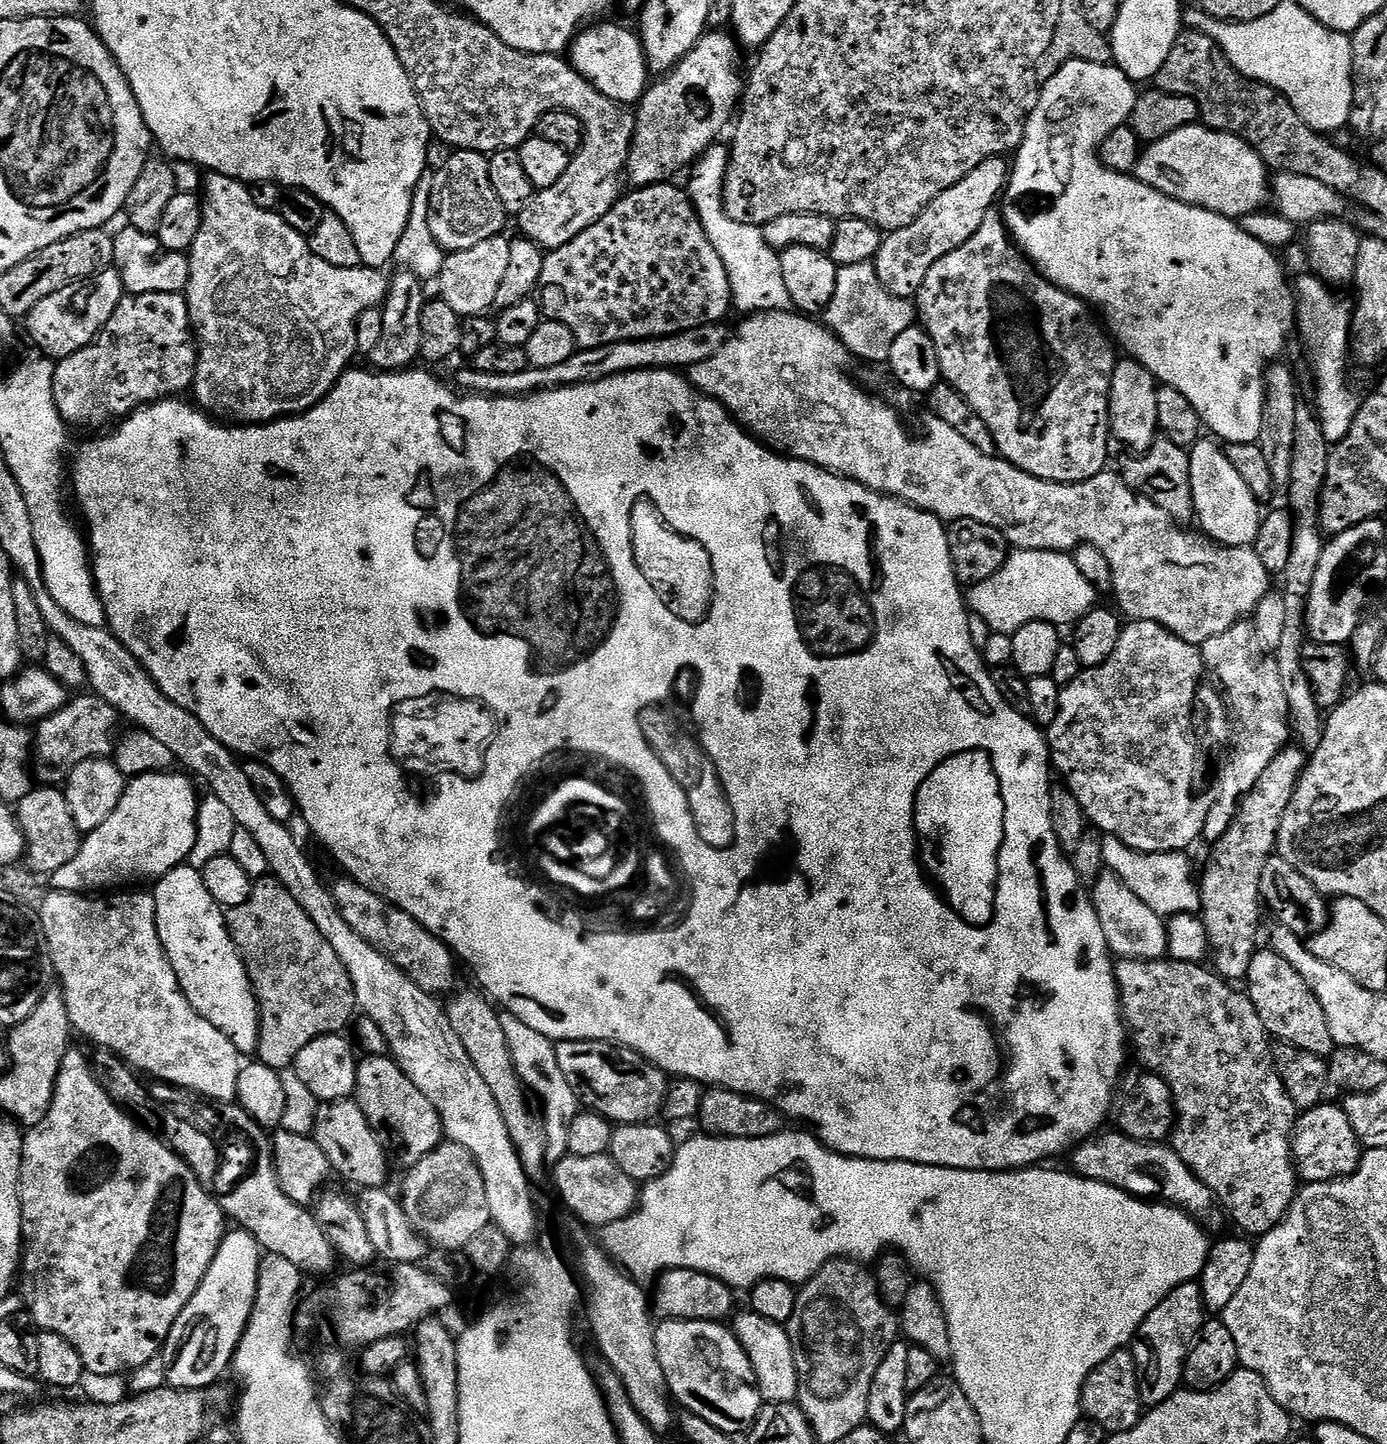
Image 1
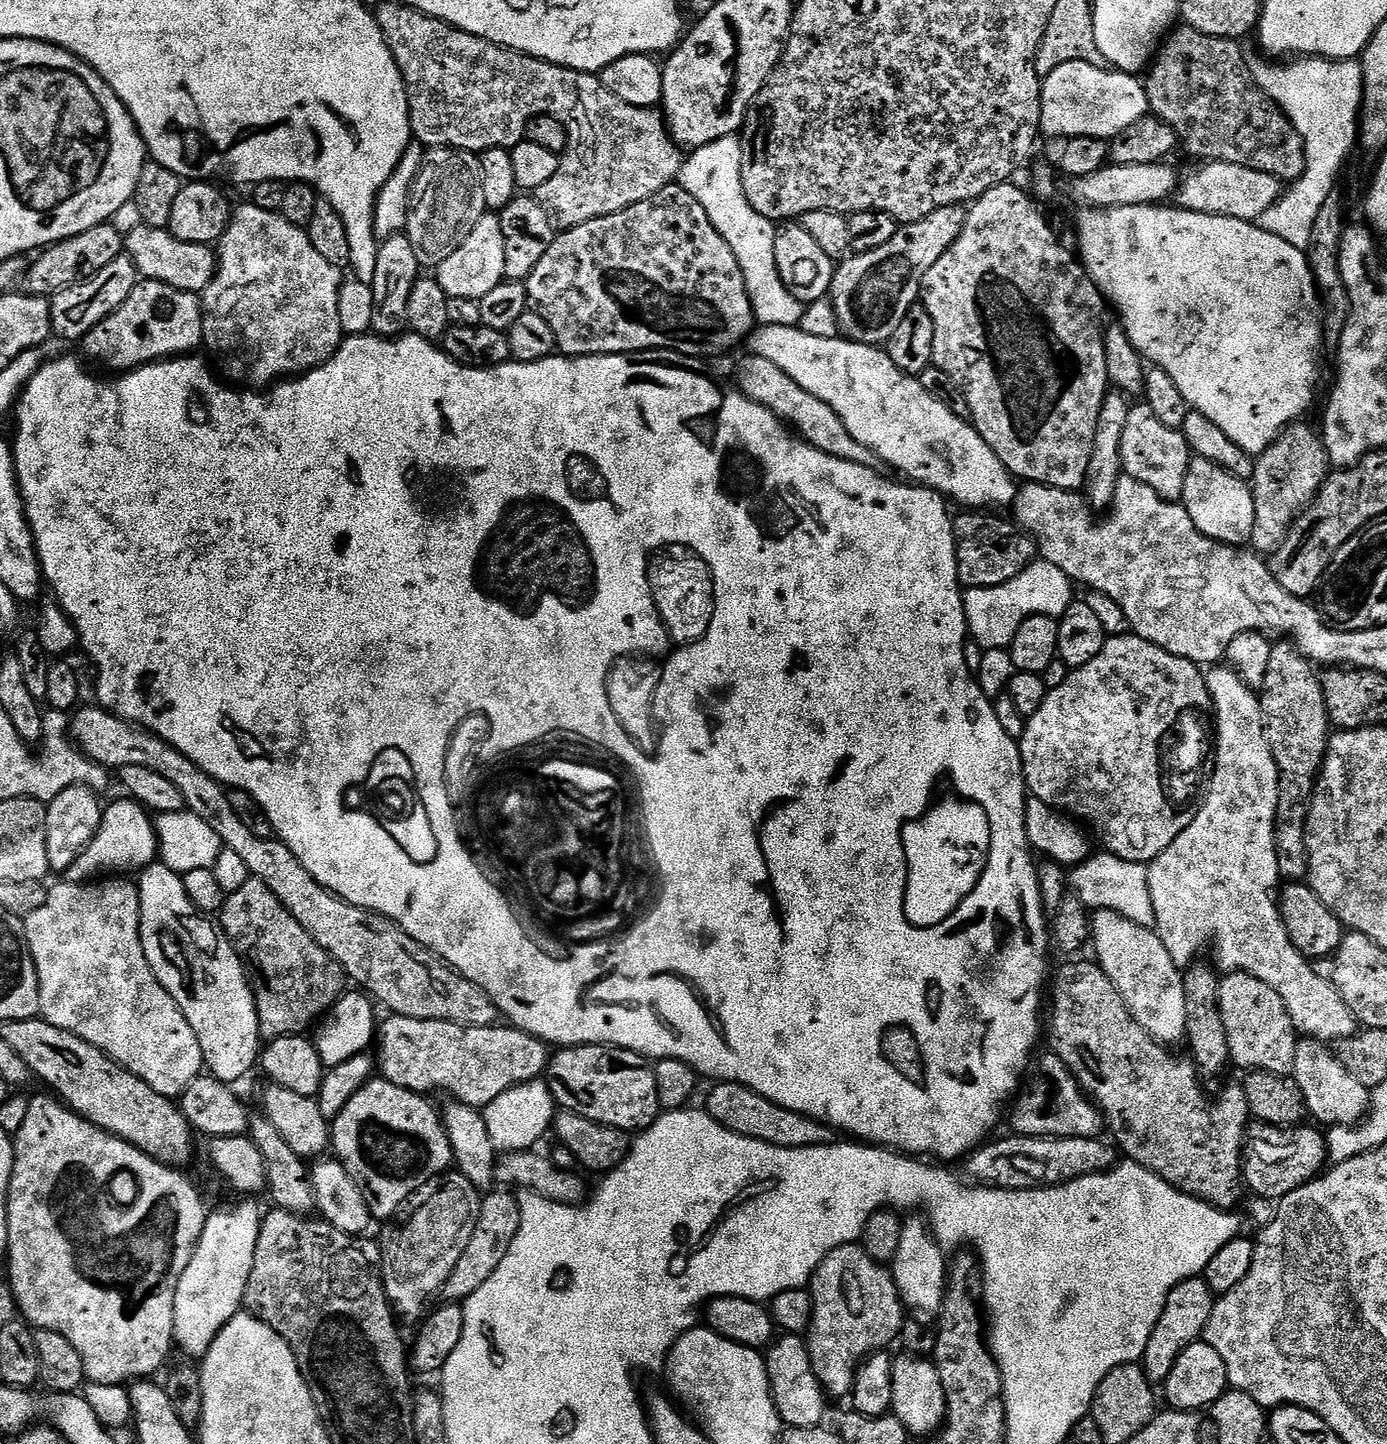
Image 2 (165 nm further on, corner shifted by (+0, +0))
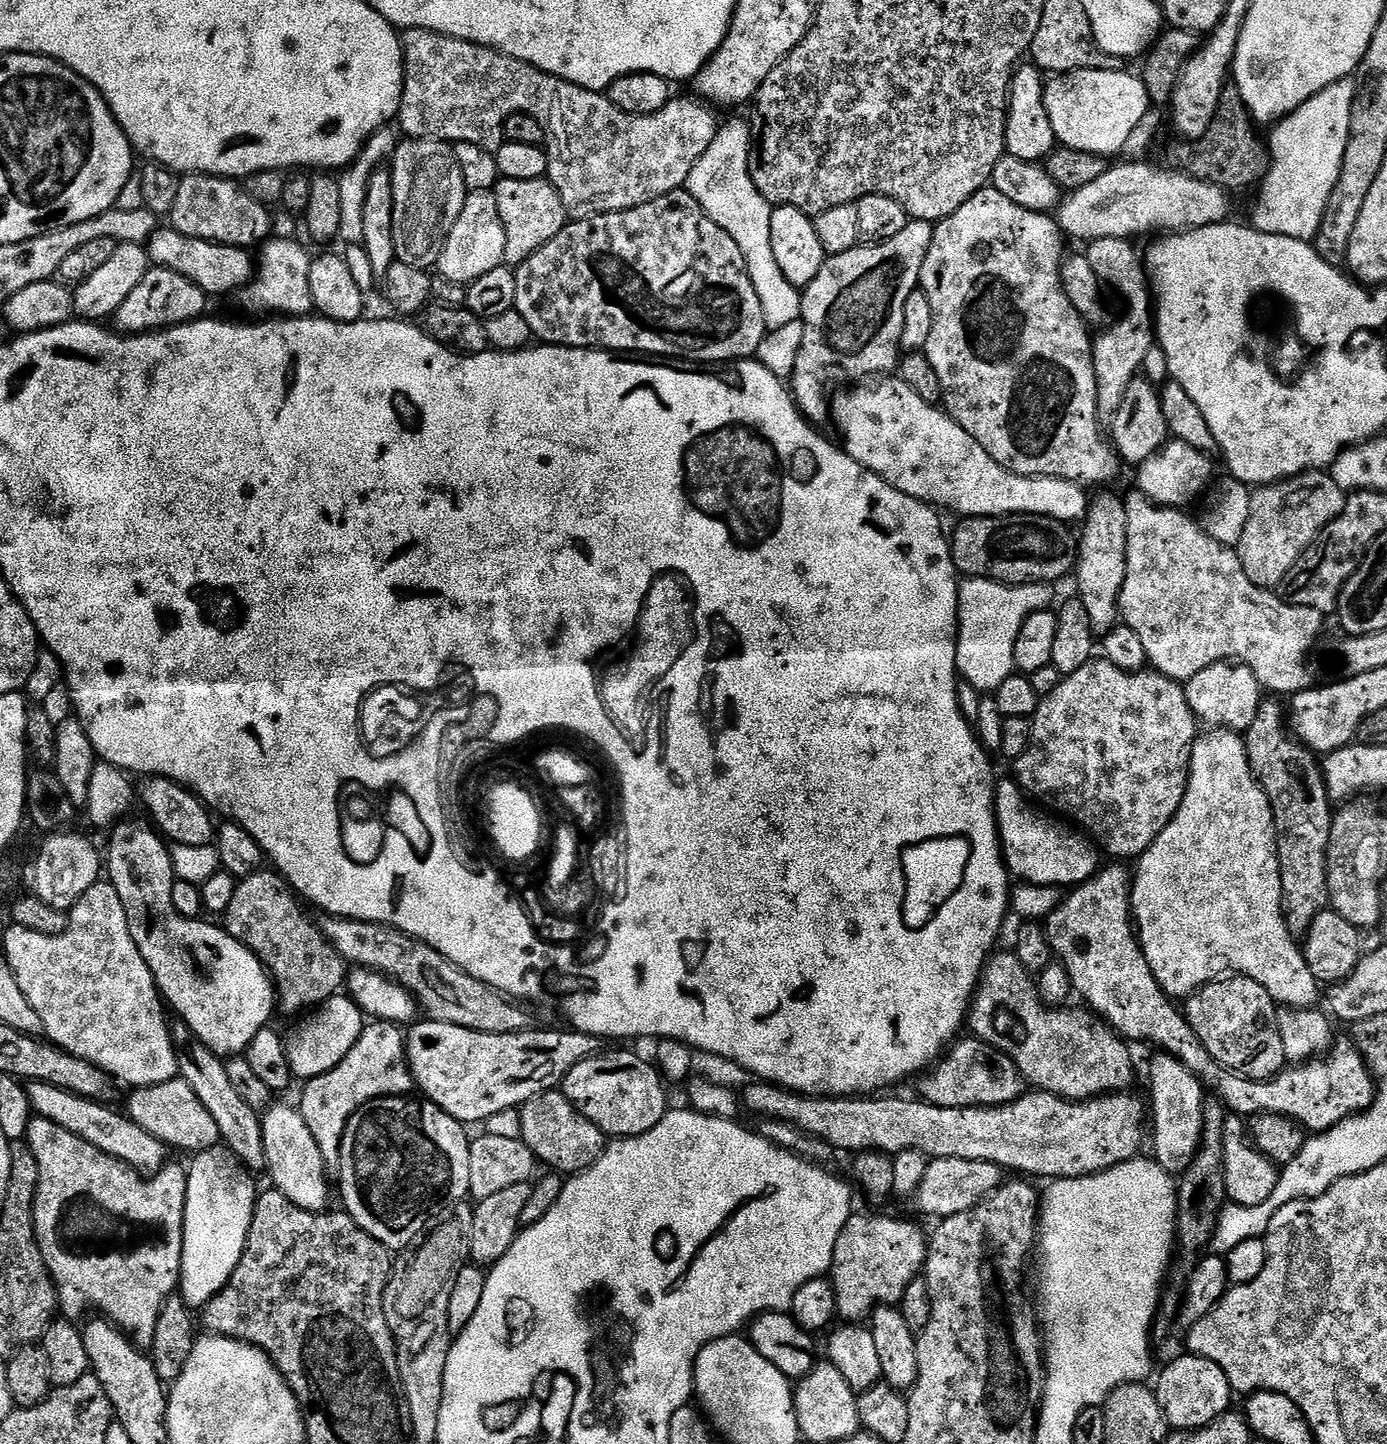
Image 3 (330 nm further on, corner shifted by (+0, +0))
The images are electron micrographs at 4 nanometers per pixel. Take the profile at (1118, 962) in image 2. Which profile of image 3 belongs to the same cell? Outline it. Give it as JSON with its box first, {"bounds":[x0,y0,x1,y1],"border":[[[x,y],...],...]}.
{"bounds":[1148,1054,1205,1174],"border":[[[1156,1054],[1148,1068],[1152,1079],[1152,1104],[1150,1100],[1150,1144],[1156,1163],[1169,1174],[1182,1174],[1200,1149],[1200,1129],[1204,1123],[1205,1087],[1186,1070],[1180,1060],[1167,1054]]]}

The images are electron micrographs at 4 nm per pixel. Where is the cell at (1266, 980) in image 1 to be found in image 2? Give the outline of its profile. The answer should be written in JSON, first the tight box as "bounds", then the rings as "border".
{"bounds":[1218,972,1298,1078],"border":[[[1230,972],[1220,981],[1218,1002],[1222,1026],[1226,1026],[1231,1063],[1245,1070],[1268,1072],[1281,1078],[1291,1077],[1298,1033],[1286,1010],[1286,1002],[1282,1002],[1282,994],[1249,972]]]}

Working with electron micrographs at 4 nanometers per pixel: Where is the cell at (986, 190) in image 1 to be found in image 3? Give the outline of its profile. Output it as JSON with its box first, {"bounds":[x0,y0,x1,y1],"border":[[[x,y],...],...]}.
{"bounds":[790,219,932,426],"border":[[[909,219],[906,230],[886,242],[857,246],[854,250],[846,250],[846,254],[828,256],[822,270],[818,270],[818,278],[814,278],[814,282],[803,289],[800,298],[800,319],[804,322],[802,350],[794,366],[790,391],[797,408],[809,424],[821,426],[829,423],[828,380],[864,382],[897,371],[902,355],[902,314],[906,298],[917,291],[920,283],[922,262],[926,262],[926,254],[932,245],[932,229],[929,221]]]}

